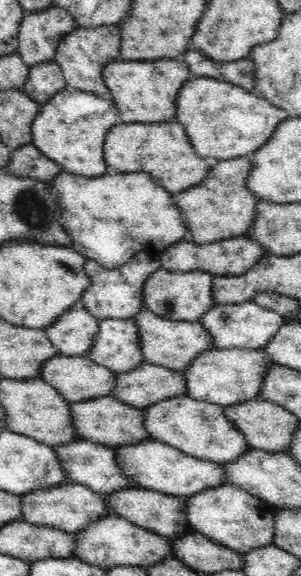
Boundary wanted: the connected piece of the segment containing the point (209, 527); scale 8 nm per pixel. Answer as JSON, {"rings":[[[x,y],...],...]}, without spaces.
{"rings":[[[229,484],[204,489],[184,498],[188,525],[194,532],[243,554],[251,549],[273,544],[276,507]]]}

